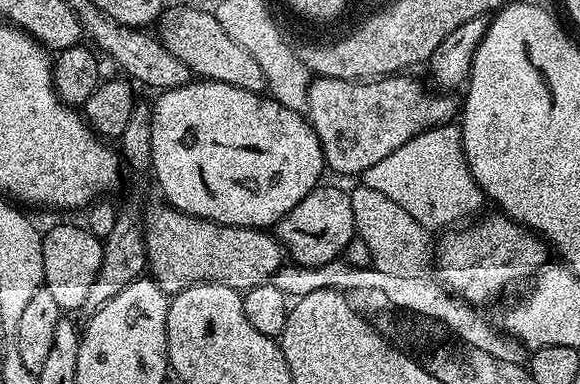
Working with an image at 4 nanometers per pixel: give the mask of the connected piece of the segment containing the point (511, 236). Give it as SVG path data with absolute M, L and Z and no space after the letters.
M502 213L494 214L484 214L478 220L479 227L463 225L448 230L444 234L447 236L437 243L439 283L452 294L474 305L493 302L510 283L521 282L523 275L534 276L548 262L548 244L536 232L528 231Z

